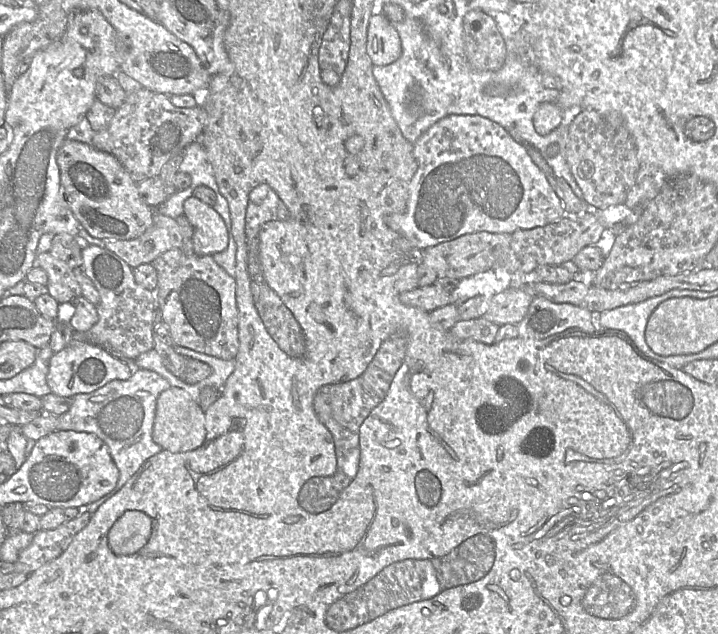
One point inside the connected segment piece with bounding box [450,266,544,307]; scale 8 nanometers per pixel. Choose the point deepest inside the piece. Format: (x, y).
(488, 283)

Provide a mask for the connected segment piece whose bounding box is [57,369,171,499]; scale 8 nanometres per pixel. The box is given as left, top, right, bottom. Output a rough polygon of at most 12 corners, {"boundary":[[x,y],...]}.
{"boundary":[[136,369],[75,395],[57,430],[92,433],[119,470],[119,492],[163,450],[152,434],[170,383]]}

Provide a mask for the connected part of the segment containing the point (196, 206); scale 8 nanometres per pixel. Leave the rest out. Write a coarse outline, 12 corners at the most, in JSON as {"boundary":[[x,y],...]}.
{"boundary":[[191,196],[183,209],[196,255],[227,248],[226,225],[213,207]]}

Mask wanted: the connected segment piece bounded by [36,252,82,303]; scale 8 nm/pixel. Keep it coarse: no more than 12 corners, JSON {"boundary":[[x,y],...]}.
{"boundary":[[50,252],[37,255],[47,291],[59,303],[82,295],[76,271]]}

